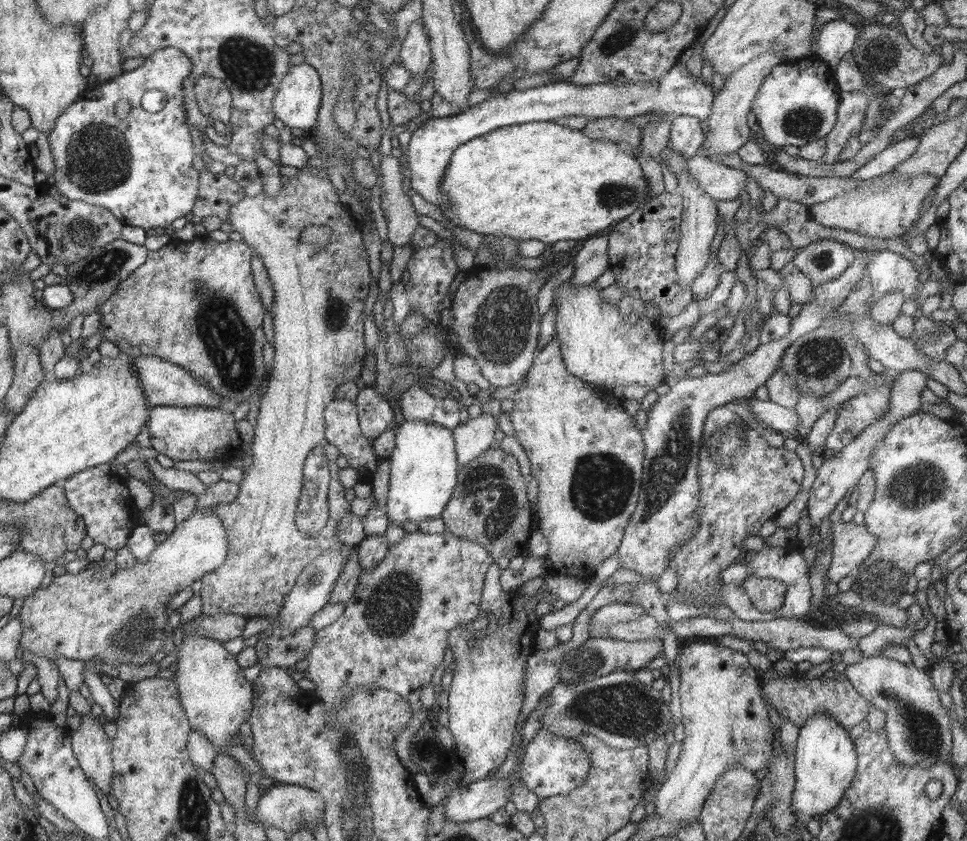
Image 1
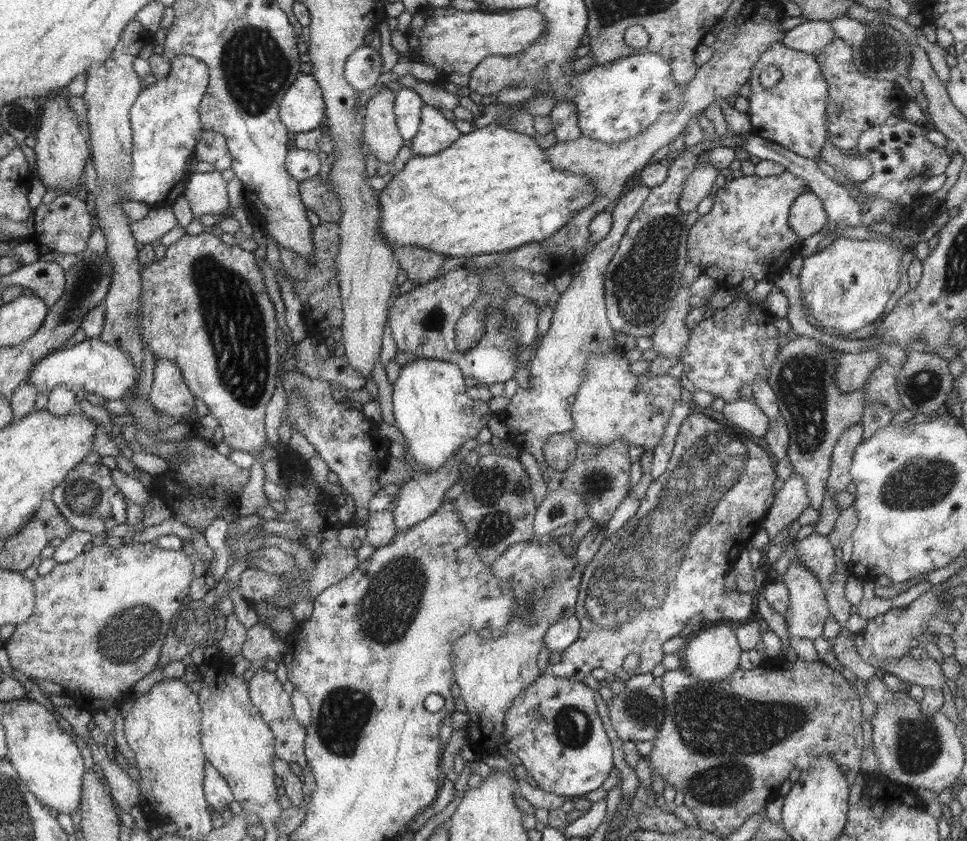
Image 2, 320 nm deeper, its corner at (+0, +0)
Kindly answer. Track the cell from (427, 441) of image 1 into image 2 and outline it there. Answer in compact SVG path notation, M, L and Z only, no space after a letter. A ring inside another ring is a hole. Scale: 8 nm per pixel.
M413 356L405 365L401 366L399 376L393 383L395 426L400 429L408 442L407 451L412 454L418 464L423 466L424 472L438 470L446 464L467 440L473 439L482 428L486 428L487 420L495 415L490 409L489 403L474 400L470 398L469 394L466 394L464 375L465 373L459 365L452 364L451 361Z

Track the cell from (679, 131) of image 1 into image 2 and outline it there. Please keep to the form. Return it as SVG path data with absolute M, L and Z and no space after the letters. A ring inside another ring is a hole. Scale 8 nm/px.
M685 146L676 155L672 155L666 161L668 165L668 174L666 180L651 190L646 203L640 208L639 213L632 219L630 226L626 229L624 236L621 238L618 250L614 258L608 265L606 274L606 299L607 299L607 316L611 321L611 327L616 332L624 332L632 337L655 335L659 330L660 324L663 323L667 311L671 307L673 296L678 290L680 276L684 272L686 264L686 216L683 210L679 208L679 200L683 198L685 184L691 176L692 171L697 164L697 148Z

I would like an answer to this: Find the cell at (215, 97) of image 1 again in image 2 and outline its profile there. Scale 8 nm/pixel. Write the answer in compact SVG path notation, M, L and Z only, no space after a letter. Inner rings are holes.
M207 130L204 131L203 139L195 148L195 157L199 161L214 164L214 168L219 171L228 170L234 162L234 157L228 150L224 136Z

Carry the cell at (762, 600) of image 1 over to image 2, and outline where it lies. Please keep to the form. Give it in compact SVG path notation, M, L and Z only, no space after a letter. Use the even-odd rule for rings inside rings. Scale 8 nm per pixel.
M710 409L694 410L680 427L668 468L650 484L646 496L640 500L636 514L616 534L612 534L608 540L605 540L600 546L600 550L596 552L596 556L589 564L586 564L583 576L580 576L580 586L578 586L579 600L576 600L577 606L574 606L574 614L572 614L580 623L579 635L571 645L563 650L560 662L554 665L549 663L544 676L560 676L560 678L574 678L574 680L583 681L595 668L604 668L609 676L614 675L618 680L627 682L636 675L652 673L654 667L663 662L665 654L662 651L664 648L662 644L670 638L678 636L686 628L688 620L694 618L696 614L702 614L704 624L712 624L718 620L719 622L721 620L746 622L749 620L749 615L752 618L752 604L755 595L742 593L739 590L732 592L732 594L726 594L724 592L724 578L732 570L732 564L736 564L738 554L749 548L750 541L754 538L754 532L762 528L760 522L764 520L764 516L767 516L768 508L775 503L772 492L774 492L776 475L778 474L774 474L774 458L770 456L770 452L766 452L764 448L750 442L749 435L730 426L721 415L714 414ZM628 654L638 654L641 658L641 664L632 672L626 672L622 668L623 660Z

